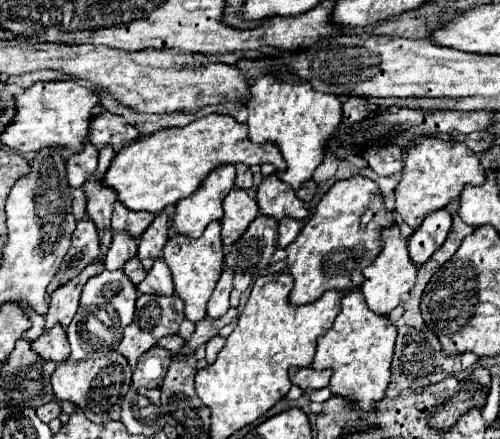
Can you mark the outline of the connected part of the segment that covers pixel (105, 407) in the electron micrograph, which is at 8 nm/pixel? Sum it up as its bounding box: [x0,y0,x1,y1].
[51,351,131,423]

